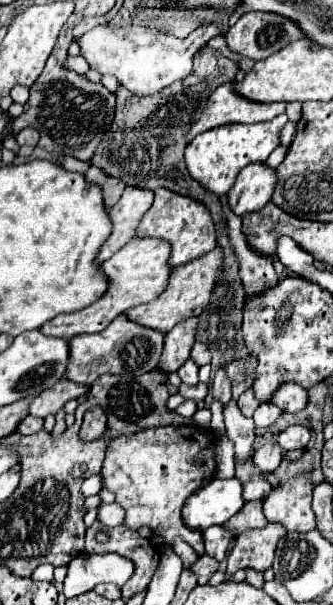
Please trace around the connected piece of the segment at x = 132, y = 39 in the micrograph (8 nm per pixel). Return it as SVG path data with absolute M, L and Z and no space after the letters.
M102 25L84 33L78 39L78 45L82 47L82 57L86 57L92 69L114 75L130 93L146 97L190 75L192 55L218 33L220 29L216 25L208 25L194 29L186 39L178 39L142 25Z

